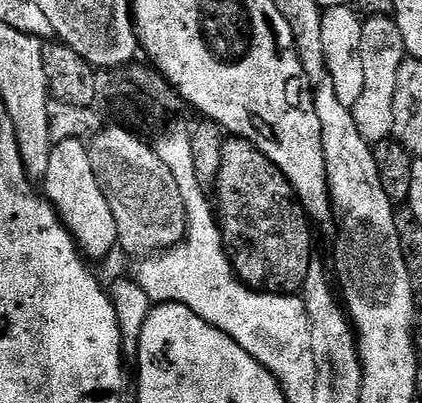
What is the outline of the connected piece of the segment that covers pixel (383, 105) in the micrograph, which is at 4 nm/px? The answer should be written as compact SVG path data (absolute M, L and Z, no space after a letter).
M369 16L363 23L363 94L352 108L355 126L359 134L371 146L392 137L395 120L395 81L399 78L399 66L406 60L403 34L389 16Z

